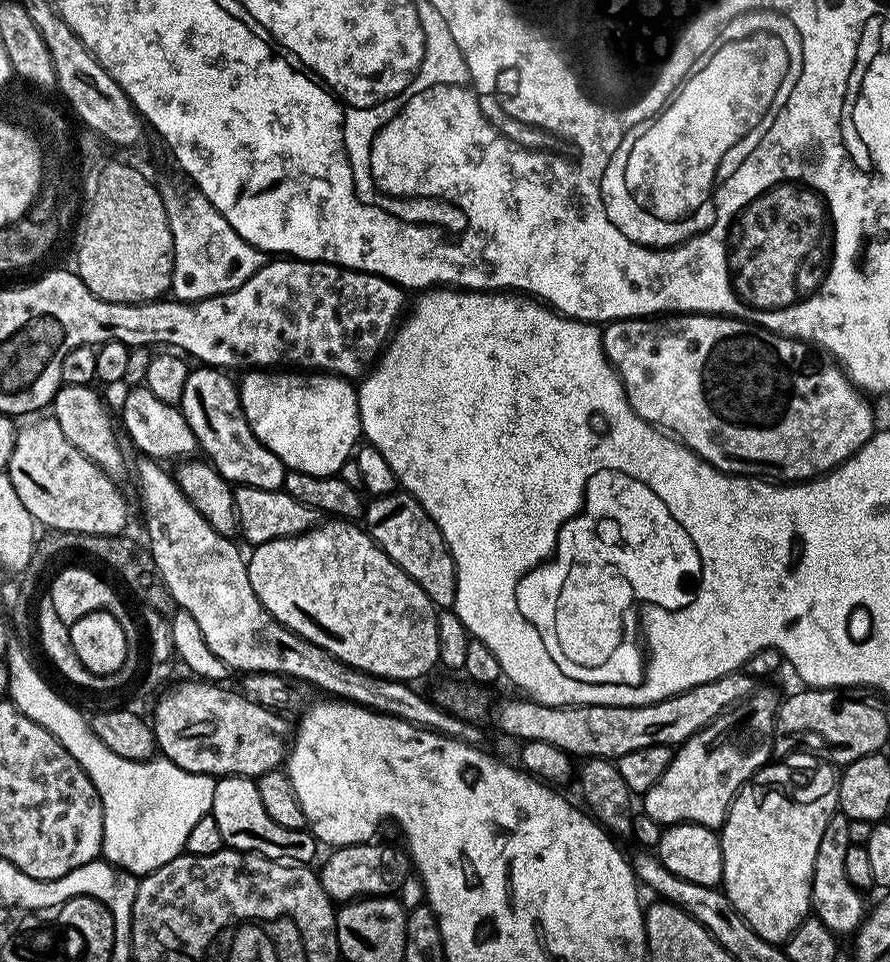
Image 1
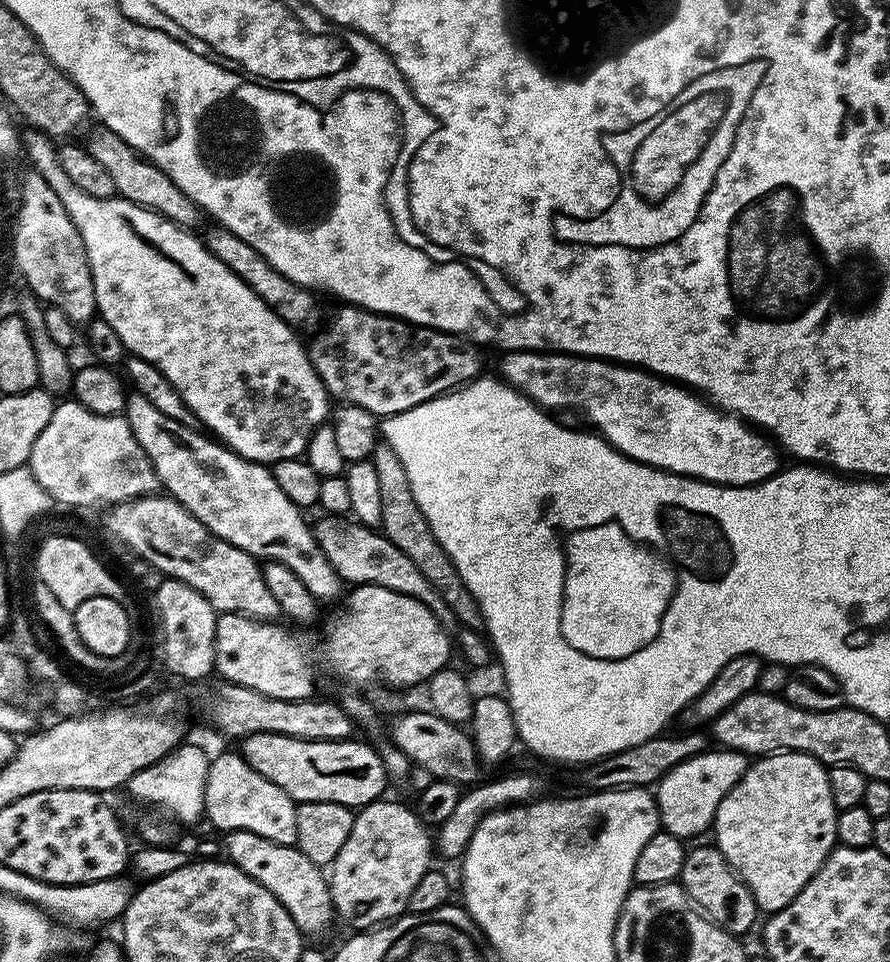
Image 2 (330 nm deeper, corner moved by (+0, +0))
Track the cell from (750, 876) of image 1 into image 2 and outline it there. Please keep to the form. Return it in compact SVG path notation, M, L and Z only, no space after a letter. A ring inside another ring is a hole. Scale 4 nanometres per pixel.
M777 750L770 756L761 756L755 762L749 763L748 768L744 771L743 778L741 778L730 790L730 794L726 794L726 798L722 798L722 802L716 811L716 818L714 821L714 833L716 832L716 840L714 839L714 844L715 847L719 848L722 855L727 858L728 865L736 871L736 875L744 881L744 885L750 890L750 894L754 898L757 909L759 909L761 913L771 914L778 910L782 910L803 890L803 888L810 882L812 875L822 867L829 852L837 847L837 811L837 808L834 806L834 798L830 798L828 768L806 752L781 752Z

